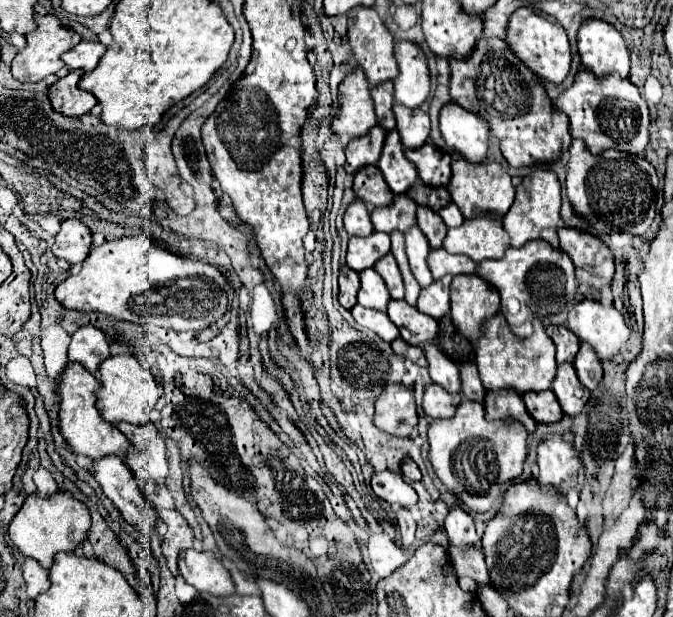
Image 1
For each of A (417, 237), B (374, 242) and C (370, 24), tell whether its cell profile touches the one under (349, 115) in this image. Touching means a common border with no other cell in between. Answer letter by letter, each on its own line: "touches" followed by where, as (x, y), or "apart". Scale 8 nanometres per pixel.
A: apart
B: apart
C: touches (364, 75)

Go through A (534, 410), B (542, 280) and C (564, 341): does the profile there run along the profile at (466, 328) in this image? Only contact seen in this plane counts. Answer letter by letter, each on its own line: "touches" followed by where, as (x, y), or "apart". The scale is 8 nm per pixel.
A: apart
B: touches (494, 286)
C: apart

